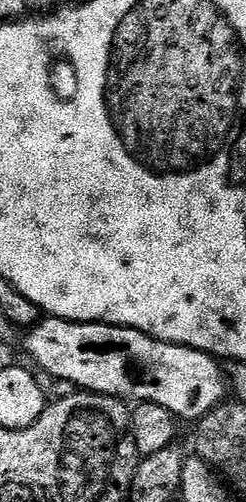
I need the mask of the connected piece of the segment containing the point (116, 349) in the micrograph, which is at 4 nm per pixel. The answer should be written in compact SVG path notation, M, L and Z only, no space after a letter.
M45 317L28 328L26 335L29 336L25 339L25 351L33 358L32 366L42 367L53 378L74 383L72 386L82 391L122 401L138 399L141 403L154 403L165 410L162 412L181 421L201 421L227 399L222 364L214 356L194 351L192 347L163 343L134 327L69 323Z

